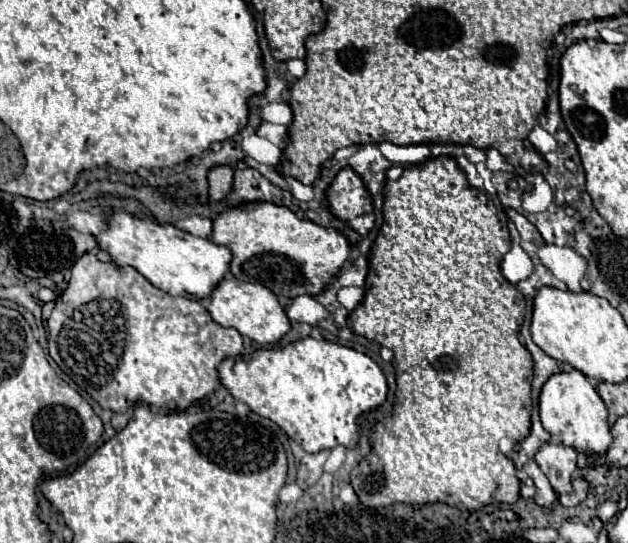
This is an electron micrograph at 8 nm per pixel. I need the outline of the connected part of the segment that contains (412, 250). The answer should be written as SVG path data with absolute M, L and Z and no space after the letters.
M438 156L438 158L426 160L418 166L406 166L404 174L398 180L386 180L382 214L384 214L384 224L370 250L366 296L358 304L358 308L354 308L354 312L350 314L348 326L352 328L354 334L374 340L394 352L398 390L394 394L394 406L388 412L388 416L382 421L372 423L372 435L370 436L372 452L364 460L360 460L360 464L350 472L350 484L352 484L358 500L370 508L392 506L396 502L404 502L404 504L446 502L460 510L480 510L482 506L496 504L496 502L514 504L520 498L520 480L516 478L514 462L500 452L498 442L504 436L508 436L512 440L522 440L530 432L532 356L516 338L518 326L520 326L520 322L524 318L524 310L526 310L524 296L518 292L518 288L514 284L510 284L500 274L500 260L510 250L506 214L500 208L496 208L492 198L486 198L482 192L478 192L476 188L472 188L468 184L464 172L458 168L458 164L452 156Z

